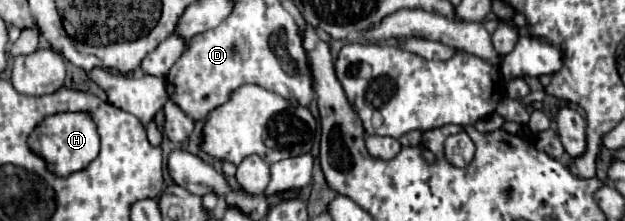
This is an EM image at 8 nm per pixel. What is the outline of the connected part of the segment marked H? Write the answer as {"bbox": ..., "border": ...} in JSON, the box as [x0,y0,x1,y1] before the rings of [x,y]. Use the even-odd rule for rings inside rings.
{"bbox":[30,111,100,177],"border":[[[62,111],[54,115],[46,115],[30,133],[30,151],[42,157],[48,165],[48,171],[58,177],[68,177],[72,173],[78,173],[86,169],[100,153],[100,135],[96,129],[94,119],[88,113],[72,113]]]}

